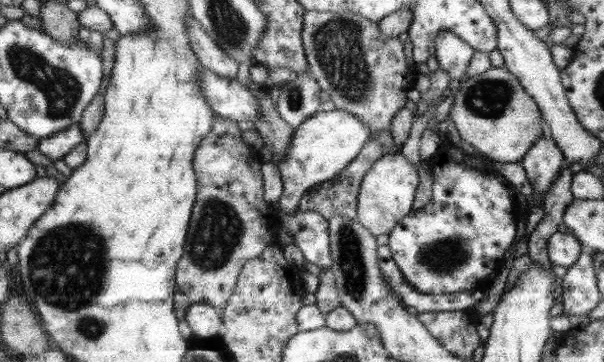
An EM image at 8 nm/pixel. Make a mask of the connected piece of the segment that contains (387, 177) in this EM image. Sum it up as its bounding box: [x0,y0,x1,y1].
[357,150,418,236]

